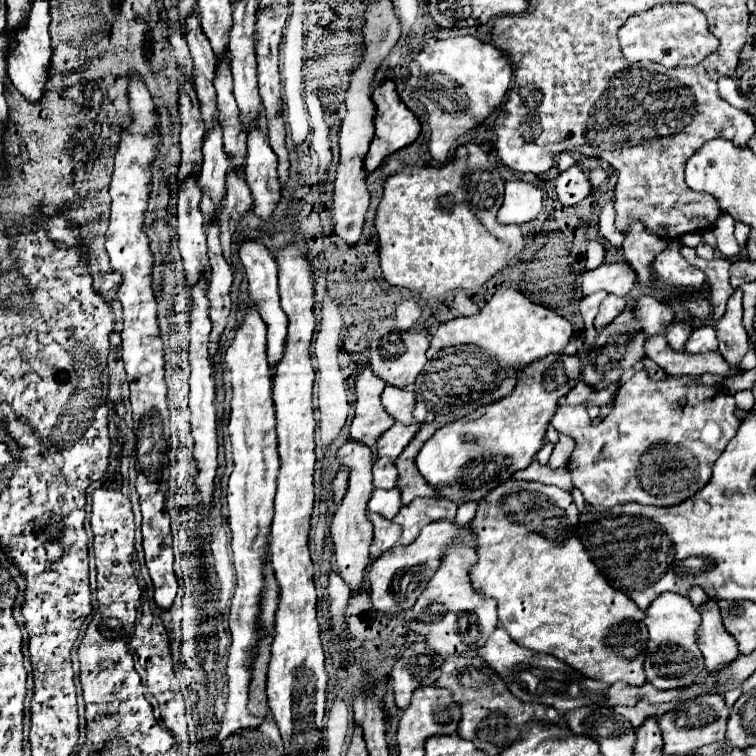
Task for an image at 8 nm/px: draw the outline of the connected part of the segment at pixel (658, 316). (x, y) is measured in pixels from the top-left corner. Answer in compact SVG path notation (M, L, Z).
M642 295L636 301L634 317L640 323L642 333L656 335L656 333L662 333L666 325L674 321L674 309L666 301L658 301L656 297Z

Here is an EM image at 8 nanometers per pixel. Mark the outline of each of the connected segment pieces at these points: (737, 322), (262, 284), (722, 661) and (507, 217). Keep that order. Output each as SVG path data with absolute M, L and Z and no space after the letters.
M736 289L726 305L726 313L716 325L718 341L720 341L720 353L724 359L742 359L748 349L750 341L742 327L742 291Z
M246 239L240 245L240 261L246 269L248 275L248 291L252 301L258 305L260 317L264 319L268 327L268 361L274 367L276 361L280 361L282 351L284 351L284 337L286 337L286 327L288 327L288 317L280 307L280 297L278 297L278 273L276 273L276 261L270 253L270 249L260 241L260 239Z
M716 601L700 607L702 625L698 633L698 645L706 661L708 671L718 671L738 657L736 639L726 631Z
M508 181L498 221L504 225L524 225L542 209L542 191L528 181Z

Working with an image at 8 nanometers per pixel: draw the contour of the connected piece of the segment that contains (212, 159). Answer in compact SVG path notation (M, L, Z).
M218 121L204 137L202 155L202 171L198 175L198 185L202 189L200 209L204 219L210 221L216 217L216 205L220 205L220 197L224 197L224 173L230 169L230 159L222 145L222 129Z

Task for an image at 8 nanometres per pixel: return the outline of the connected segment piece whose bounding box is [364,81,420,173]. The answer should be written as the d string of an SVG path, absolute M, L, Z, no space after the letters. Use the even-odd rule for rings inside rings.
M384 81L380 87L376 87L372 93L372 101L376 105L376 115L374 115L374 129L376 131L374 131L374 139L370 143L370 151L364 159L364 169L368 173L372 173L384 161L384 157L410 145L420 133L420 123L418 123L416 115L412 111L408 111L406 105L400 101L400 97L396 93L396 85L392 81Z

